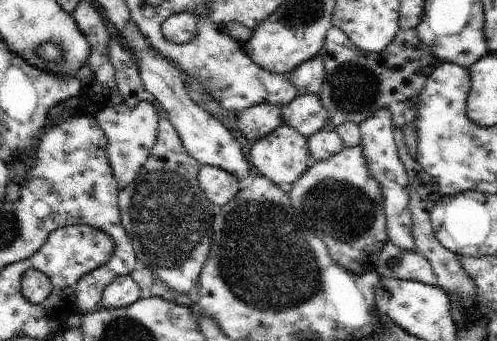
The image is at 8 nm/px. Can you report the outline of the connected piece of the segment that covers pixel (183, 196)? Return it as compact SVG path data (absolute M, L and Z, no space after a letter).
M157 105L158 110L158 134L156 137L156 142L154 146L151 148L149 157L147 161L143 164L141 171L137 174L137 177L125 188L120 190L118 195L118 206L122 215L122 224L123 227L127 230L127 235L131 238L131 243L134 245L134 250L139 261L139 266L149 266L153 271L153 274L156 275L157 278L165 281L167 285L173 288L175 291L179 293L188 294L191 289L193 289L193 285L195 285L195 281L197 281L199 274L201 273L203 264L207 259L209 250L211 249L212 244L212 235L213 228L212 223L214 221L213 213L211 213L211 202L209 198L205 195L205 192L201 189L199 185L197 176L199 170L201 169L202 163L199 163L196 159L191 157L190 153L187 153L187 150L184 148L182 144L181 138L175 129L175 126L169 121L167 112L163 106Z

